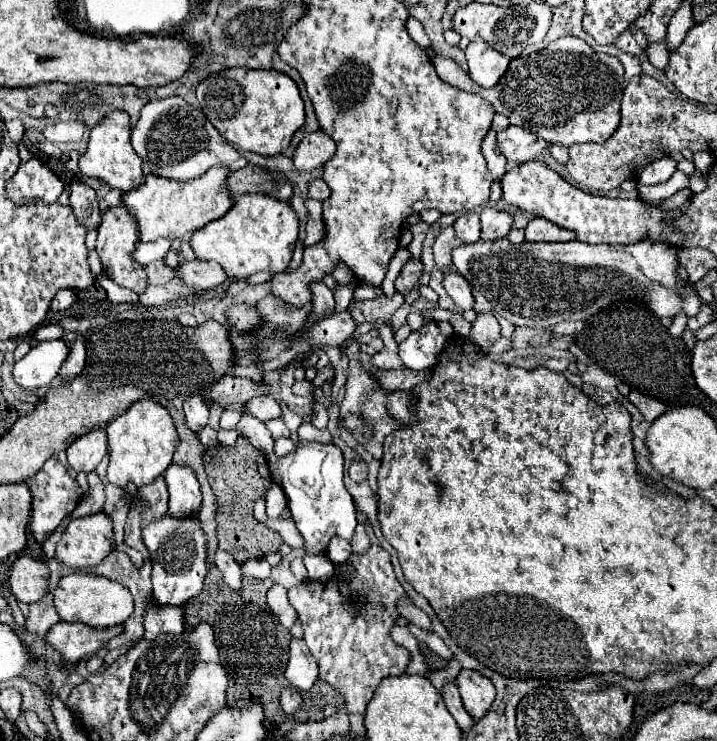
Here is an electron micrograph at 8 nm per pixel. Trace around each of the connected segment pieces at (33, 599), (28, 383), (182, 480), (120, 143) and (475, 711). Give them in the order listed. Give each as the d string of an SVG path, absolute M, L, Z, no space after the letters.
M19 557L13 563L9 587L13 595L23 603L37 603L49 591L49 567L31 557Z
M61 339L41 341L21 361L15 363L13 379L23 389L37 389L37 387L49 385L59 373L59 367L65 361L67 353L69 353L69 347Z
M171 463L165 481L169 487L169 515L187 517L201 509L201 491L191 467Z
M113 111L107 113L93 129L89 135L89 147L87 151L79 157L79 169L83 175L97 177L99 181L107 183L109 187L117 187L121 191L131 191L141 185L145 179L143 169L141 169L141 157L131 147L129 141L131 135L131 125L129 125L129 115L125 111Z
M463 669L457 675L455 683L461 691L461 699L463 699L467 713L475 721L479 721L489 711L489 707L495 699L493 683L485 675L481 675L479 671L467 671L467 669Z

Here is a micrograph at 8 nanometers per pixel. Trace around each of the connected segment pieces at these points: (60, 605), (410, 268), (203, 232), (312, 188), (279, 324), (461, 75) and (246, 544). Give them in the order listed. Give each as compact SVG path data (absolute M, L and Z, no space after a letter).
M75 571L71 575L61 577L59 585L53 589L53 597L61 621L69 621L69 623L81 621L97 629L125 623L127 617L133 613L133 597L123 583L83 571Z
M411 257L411 259L403 265L403 269L401 269L401 273L399 273L397 281L395 281L395 289L397 289L397 293L403 293L403 295L409 293L409 291L417 285L421 273L423 273L423 265L421 265L421 261L415 259L415 257Z
M239 195L239 197L235 197L235 205L231 207L229 213L211 221L209 225L201 227L199 231L195 231L189 243L191 243L197 259L217 261L231 279L245 281L249 275L253 275L257 271L273 271L273 273L285 271L291 261L291 255L295 251L297 235L299 235L299 217L289 203L283 203L283 201L267 197L267 195Z
M313 179L309 183L309 197L319 199L319 201L325 201L329 197L329 187L325 185L323 179Z
M268 294L260 300L255 307L261 313L261 317L265 319L265 325L257 333L247 333L247 335L237 335L237 333L231 331L231 341L233 341L233 347L235 347L237 365L253 365L255 359L267 361L267 359L277 357L281 351L287 349L285 339L293 337L297 331L301 331L301 327L307 321L307 315L311 311L311 307L309 309L289 309L289 305L285 305L279 297L272 294Z
M435 55L435 57L433 57L433 65L435 65L435 69L437 69L437 75L439 75L445 83L449 83L449 85L453 85L453 87L457 87L457 89L461 89L461 91L473 93L473 79L471 79L469 73L465 73L451 57Z
M239 437L233 447L217 445L213 449L207 449L207 477L219 503L217 509L219 547L231 553L239 565L243 565L249 559L261 559L269 553L279 551L283 543L281 535L253 519L253 503L257 495L265 495L265 491L271 485L271 473L265 455L243 437Z

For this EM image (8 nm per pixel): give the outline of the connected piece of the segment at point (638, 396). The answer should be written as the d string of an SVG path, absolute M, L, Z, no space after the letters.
M629 391L627 399L645 415L647 421L655 421L659 415L663 415L668 410L668 406L665 403L653 399L653 397L647 397L647 395L639 393L639 391Z

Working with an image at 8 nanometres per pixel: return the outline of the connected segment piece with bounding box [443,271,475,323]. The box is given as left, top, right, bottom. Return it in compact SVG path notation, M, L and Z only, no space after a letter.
M445 271L445 275L443 275L443 289L447 291L447 295L459 307L463 307L463 319L467 319L471 323L475 319L475 309L473 309L473 295L471 295L469 283L459 273Z

